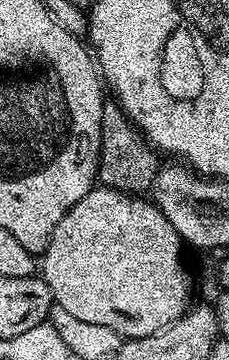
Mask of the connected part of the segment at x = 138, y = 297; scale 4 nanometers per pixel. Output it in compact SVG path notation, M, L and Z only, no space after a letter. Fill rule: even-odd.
M96 185L93 186L90 193L86 193L86 197L82 197L82 201L78 201L78 205L71 207L66 213L66 217L62 217L62 221L58 221L58 225L50 237L50 245L44 250L42 256L42 278L50 289L53 304L62 306L71 316L78 317L79 320L88 321L91 324L104 325L116 331L121 337L137 339L138 337L153 335L158 329L178 322L185 311L189 310L190 304L193 302L193 300L191 301L192 275L188 272L188 263L184 260L184 251L186 252L184 240L180 238L180 235L174 229L174 225L170 225L170 221L166 221L166 217L156 208L155 203L144 197L128 195L124 191L115 191L103 185Z

